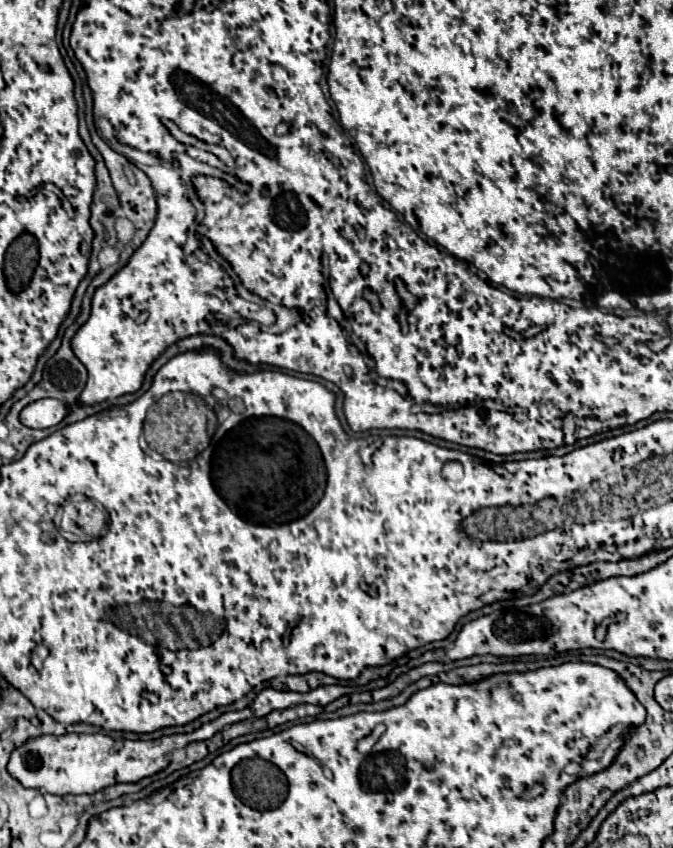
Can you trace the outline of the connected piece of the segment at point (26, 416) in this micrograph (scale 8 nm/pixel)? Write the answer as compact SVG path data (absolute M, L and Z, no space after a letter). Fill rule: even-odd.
M42 398L20 412L20 422L28 428L50 428L56 426L68 414L66 406L54 398Z

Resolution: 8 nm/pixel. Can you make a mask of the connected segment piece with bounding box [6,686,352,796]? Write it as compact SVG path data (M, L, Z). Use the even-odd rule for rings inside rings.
M320 686L316 690L298 694L298 692L278 692L272 688L262 690L256 700L238 712L226 712L218 720L204 724L202 728L190 732L190 734L174 734L174 736L162 736L158 740L114 740L106 734L62 734L52 736L44 734L38 738L26 740L22 746L14 748L10 752L10 762L6 764L8 774L18 780L26 788L36 788L40 792L66 796L66 794L94 794L102 788L108 788L118 782L138 782L144 776L152 776L160 770L164 770L170 764L172 750L184 748L190 742L212 738L216 732L220 732L224 726L246 720L246 718L260 718L270 714L272 710L290 708L296 704L320 704L326 706L334 702L336 698L350 694L352 688L344 686Z

